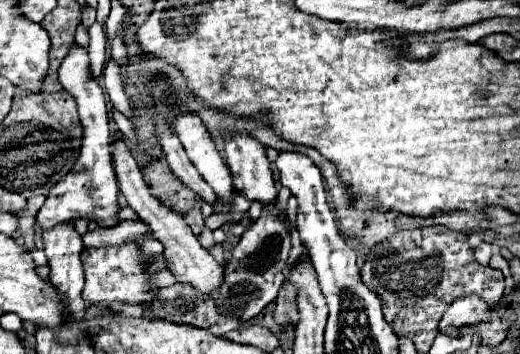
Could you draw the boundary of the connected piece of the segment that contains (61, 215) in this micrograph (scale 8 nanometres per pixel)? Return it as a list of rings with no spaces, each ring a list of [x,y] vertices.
[[[79,44],[71,46],[71,52],[63,58],[59,68],[59,82],[61,86],[77,100],[79,108],[79,120],[83,126],[83,146],[81,154],[71,168],[71,172],[57,182],[41,206],[41,210],[35,216],[35,226],[39,232],[51,230],[55,224],[73,220],[73,218],[87,218],[95,220],[101,226],[113,226],[117,224],[117,180],[113,172],[113,158],[111,158],[111,130],[109,130],[109,112],[105,108],[105,94],[101,84],[91,76],[89,68],[89,56],[87,50]]]

